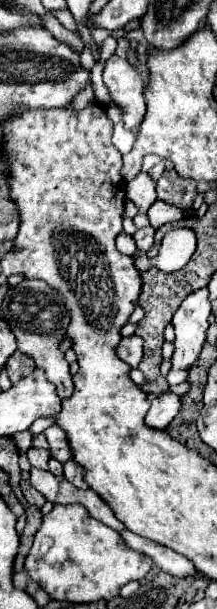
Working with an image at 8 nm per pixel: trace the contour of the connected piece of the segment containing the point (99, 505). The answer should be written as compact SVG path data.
M76 489L76 503L80 503L80 505L84 505L86 507L86 511L90 513L90 517L94 517L94 519L98 519L98 521L102 521L104 525L108 525L108 527L112 527L114 531L122 531L122 529L126 529L116 517L114 517L114 513L112 513L112 509L92 491L92 489L86 489L86 491L80 491L80 489Z

